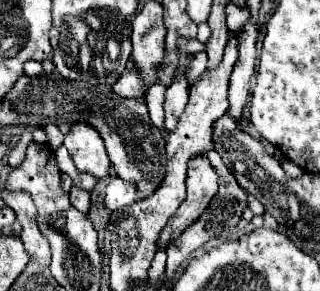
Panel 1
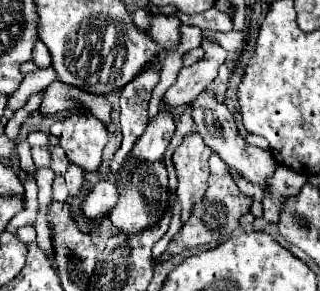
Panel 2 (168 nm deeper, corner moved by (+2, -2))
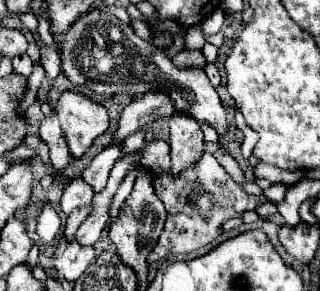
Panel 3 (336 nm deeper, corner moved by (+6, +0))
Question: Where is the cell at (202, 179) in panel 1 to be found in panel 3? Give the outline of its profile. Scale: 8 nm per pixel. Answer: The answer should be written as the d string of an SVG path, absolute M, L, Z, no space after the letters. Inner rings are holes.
M174 111L174 115L170 117L168 141L174 175L178 175L186 167L192 167L204 153L204 135L200 131L200 123L196 119L190 119L190 115L182 115L182 111Z

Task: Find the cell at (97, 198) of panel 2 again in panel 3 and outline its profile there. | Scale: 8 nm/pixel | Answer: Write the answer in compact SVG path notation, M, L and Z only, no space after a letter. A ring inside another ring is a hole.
M74 177L62 191L60 197L60 211L62 213L72 213L74 209L82 207L82 205L90 205L94 197L92 187L82 179L82 177Z

